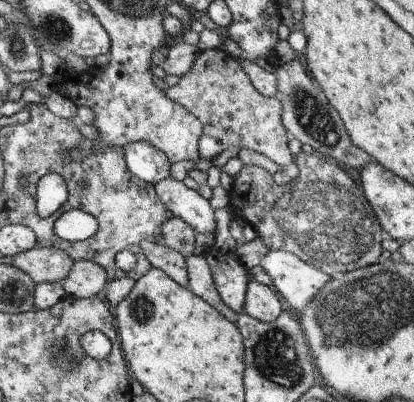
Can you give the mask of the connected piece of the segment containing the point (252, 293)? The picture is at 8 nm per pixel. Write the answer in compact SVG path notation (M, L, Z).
M250 279L245 293L244 312L261 322L271 322L284 308L284 302L273 287Z

